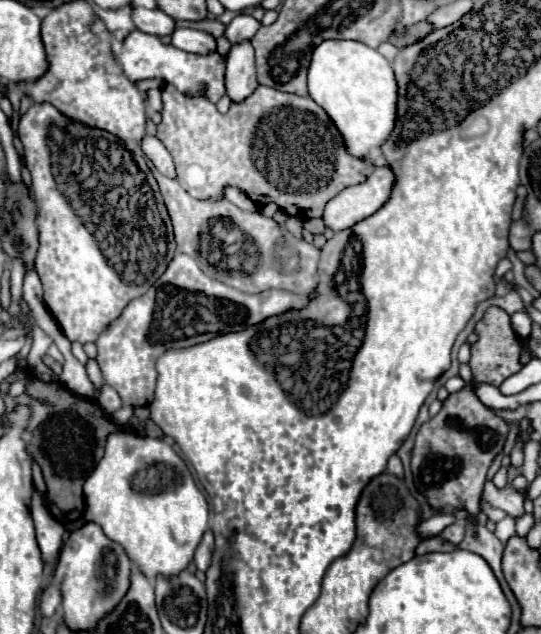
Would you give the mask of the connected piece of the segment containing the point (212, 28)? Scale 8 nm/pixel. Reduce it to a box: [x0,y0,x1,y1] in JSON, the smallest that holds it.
[176,18,226,38]

